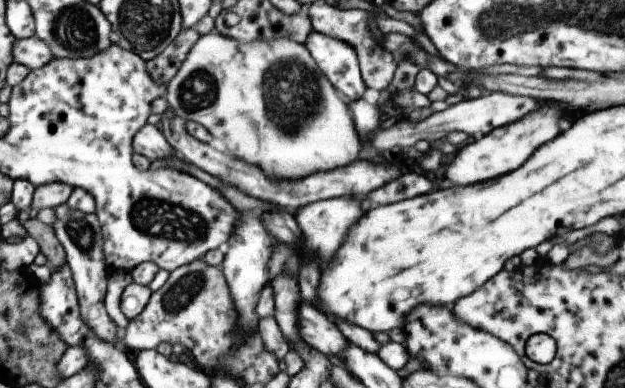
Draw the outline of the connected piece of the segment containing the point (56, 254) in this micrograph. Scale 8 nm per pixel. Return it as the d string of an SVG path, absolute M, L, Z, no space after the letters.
M36 218L28 219L21 225L26 230L27 236L36 241L39 253L46 258L46 262L52 265L52 271L61 269L65 263L65 254L51 227L40 223Z

